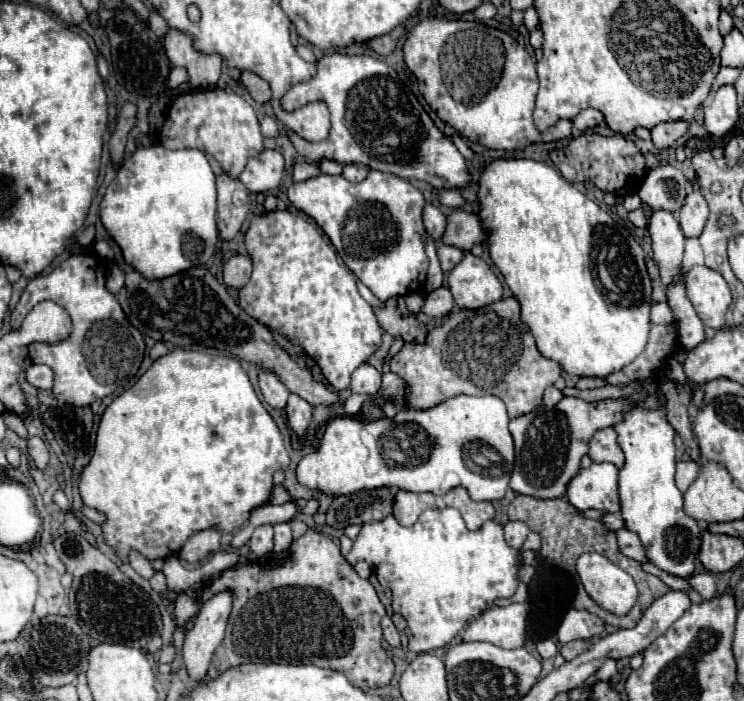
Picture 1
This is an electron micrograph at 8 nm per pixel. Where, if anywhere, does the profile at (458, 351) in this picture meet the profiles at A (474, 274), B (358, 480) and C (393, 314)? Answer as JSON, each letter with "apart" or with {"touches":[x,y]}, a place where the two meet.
{"A":{"touches":[479,308]},"B":{"touches":[468,395]},"C":{"touches":[418,342]}}

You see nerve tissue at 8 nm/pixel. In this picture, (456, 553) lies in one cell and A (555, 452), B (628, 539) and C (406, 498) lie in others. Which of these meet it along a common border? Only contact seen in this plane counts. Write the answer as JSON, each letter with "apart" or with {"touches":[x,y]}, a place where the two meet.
{"A":"apart","B":"apart","C":{"touches":[410,524]}}

